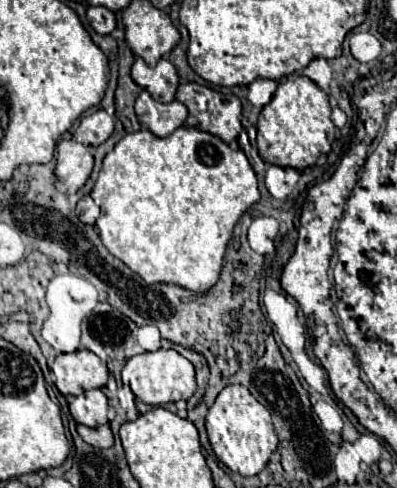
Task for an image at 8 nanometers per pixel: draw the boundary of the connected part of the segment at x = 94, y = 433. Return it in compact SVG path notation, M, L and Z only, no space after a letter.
M78 426L78 434L82 436L82 440L94 448L110 448L114 444L110 426L98 426L98 428L88 428L88 426Z

